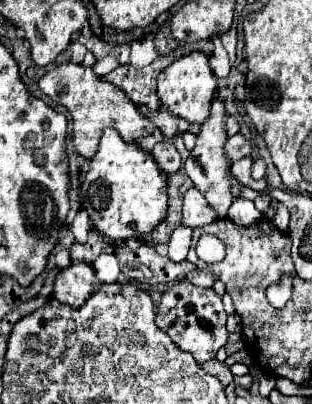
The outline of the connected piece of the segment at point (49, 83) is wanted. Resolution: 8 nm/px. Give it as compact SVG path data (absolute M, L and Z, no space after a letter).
M61 63L39 79L39 89L47 97L51 97L55 103L61 103L63 107L67 107L67 111L73 117L75 149L79 151L79 155L87 159L91 159L97 153L99 139L103 135L103 129L107 127L119 131L123 141L137 141L141 137L151 135L155 129L151 119L137 109L137 105L127 97L127 93L123 93L121 89L115 89L115 85L97 77L91 67L83 67L77 63Z

